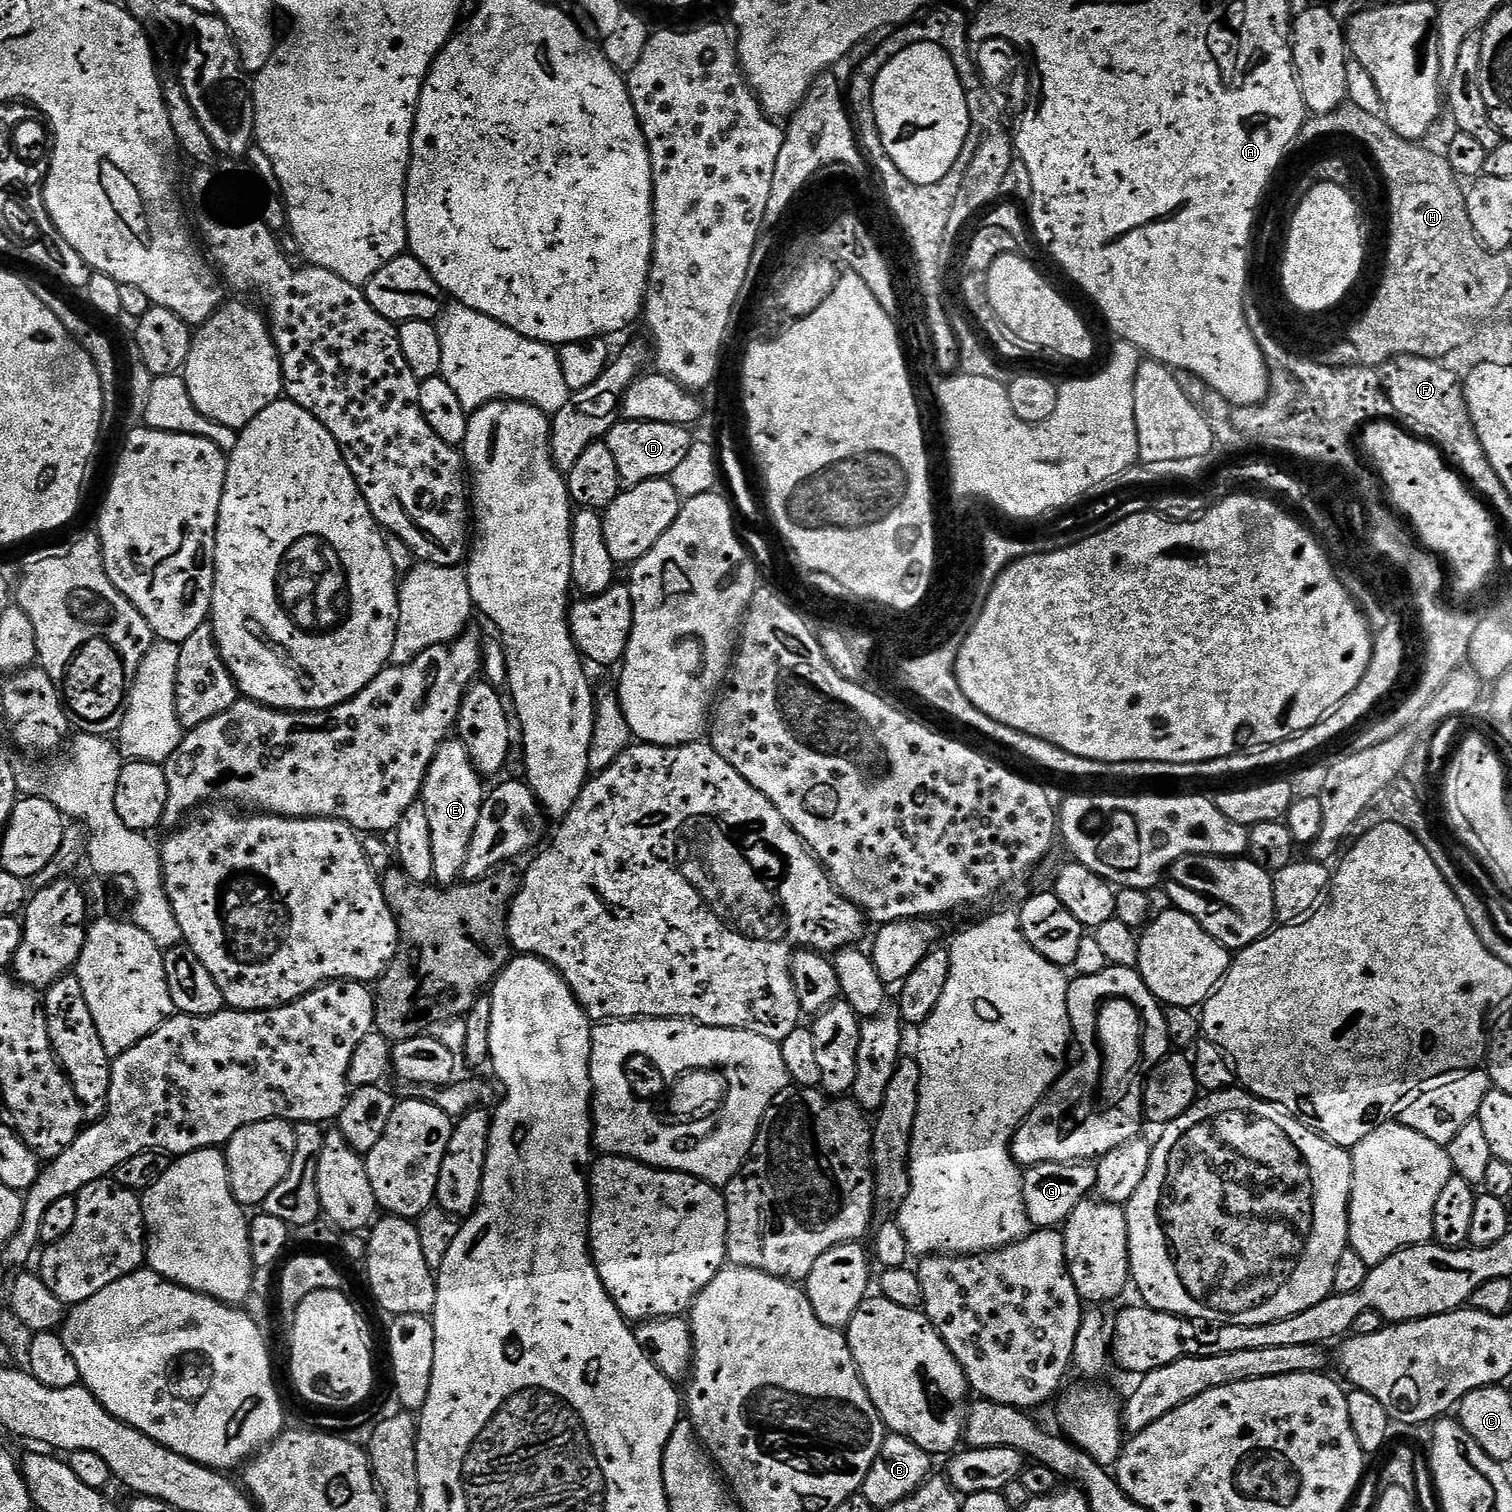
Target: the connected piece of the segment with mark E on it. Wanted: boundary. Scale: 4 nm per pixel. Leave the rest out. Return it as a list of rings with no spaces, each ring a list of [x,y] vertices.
[[[449,738],[438,750],[434,762],[428,767],[424,779],[422,802],[430,818],[430,839],[434,845],[434,880],[440,886],[452,886],[464,875],[468,861],[470,838],[478,826],[478,814],[484,805],[485,781],[470,762],[464,741]]]

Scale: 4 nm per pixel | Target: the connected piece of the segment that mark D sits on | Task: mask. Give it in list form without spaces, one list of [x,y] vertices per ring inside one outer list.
[[[621,419],[608,431],[606,443],[610,454],[614,454],[614,463],[618,465],[618,478],[624,488],[633,488],[642,482],[662,480],[671,477],[675,470],[690,454],[690,446],[694,443],[689,429],[682,424],[667,424],[666,422],[634,422],[633,420]]]

